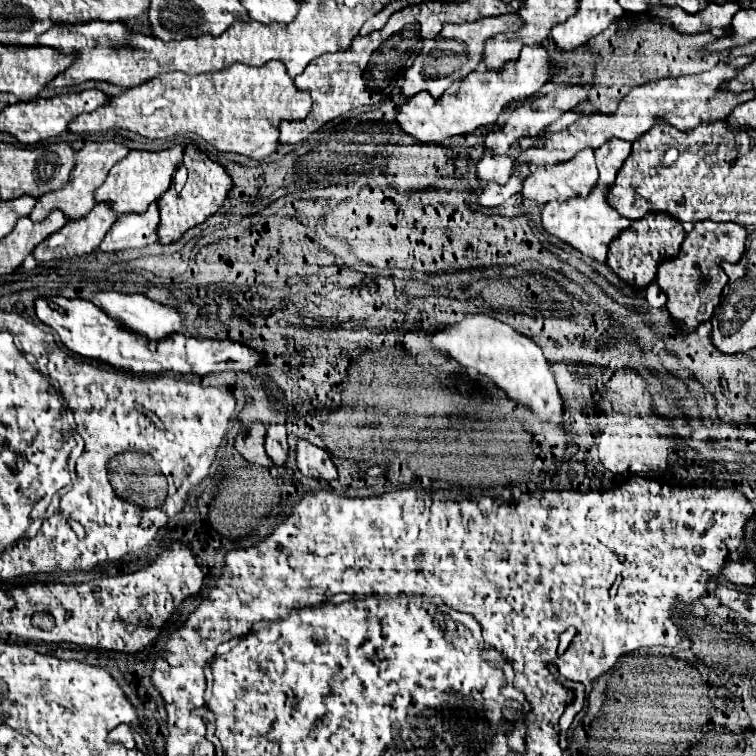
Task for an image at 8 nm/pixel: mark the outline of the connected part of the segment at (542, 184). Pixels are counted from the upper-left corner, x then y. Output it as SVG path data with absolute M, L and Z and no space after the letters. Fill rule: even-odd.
M584 148L584 152L578 152L572 160L566 164L548 164L548 166L536 166L530 176L524 180L522 194L530 200L534 200L538 206L544 206L550 200L568 200L570 196L588 196L592 186L598 180L598 168L592 148Z

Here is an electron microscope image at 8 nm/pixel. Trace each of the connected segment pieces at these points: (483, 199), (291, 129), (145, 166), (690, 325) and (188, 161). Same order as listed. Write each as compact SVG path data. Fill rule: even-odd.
M486 184L480 192L478 204L484 208L492 208L492 206L500 206L502 202L506 202L512 196L512 190L504 184Z
M288 120L280 124L280 142L282 144L298 144L304 142L304 120Z
M168 148L160 152L132 150L124 160L114 164L106 182L96 190L96 202L110 202L112 210L118 214L144 212L150 202L156 202L170 188L172 176L180 160L182 160L180 148Z
M702 220L696 222L694 228L686 234L686 240L682 242L682 248L678 256L668 258L660 264L656 280L660 284L660 290L666 292L668 302L666 308L670 310L672 318L676 322L682 322L682 330L690 332L696 330L704 320L708 320L720 304L720 296L724 290L724 284L728 282L728 276L720 268L720 262L738 262L740 256L744 254L748 240L748 232L742 224L720 224L720 222L710 222Z
M190 146L184 152L184 166L188 168L188 180L182 192L176 192L170 188L160 200L158 200L158 210L160 210L160 224L158 224L158 240L162 244L176 242L188 228L202 224L206 218L216 214L224 200L228 198L232 190L232 176L226 172L224 166L218 162L210 160L204 152L200 150L190 150ZM212 206L212 210L208 210Z

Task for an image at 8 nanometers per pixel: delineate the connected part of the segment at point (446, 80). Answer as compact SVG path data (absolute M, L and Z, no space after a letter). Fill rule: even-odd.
M500 14L500 16L490 16L490 18L482 18L482 20L476 20L476 22L464 22L464 24L444 24L444 28L440 30L440 34L436 38L424 40L424 46L422 46L420 54L416 56L416 60L412 62L412 66L406 68L406 80L402 84L402 94L410 98L410 96L426 90L432 96L442 96L444 90L452 82L462 80L466 74L470 74L472 70L476 70L482 64L480 56L484 56L484 44L486 44L486 40L490 40L498 32L516 32L516 28L520 28L520 16L518 14Z

